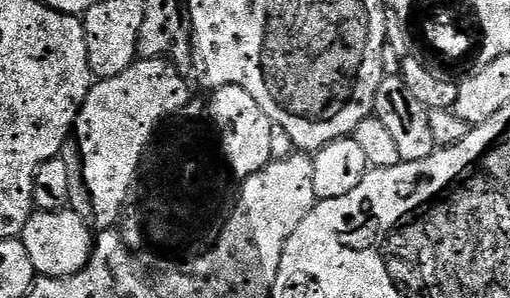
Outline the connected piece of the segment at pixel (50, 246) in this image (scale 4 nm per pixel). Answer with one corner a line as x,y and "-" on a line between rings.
74,209
63,211
38,211
34,210
29,218
24,230
20,233
21,246
27,249
27,254
31,256
28,266
37,270
38,276
49,279
66,279
68,275
78,275
89,263
89,255
94,247
94,232
89,232
89,227
85,224
85,219

